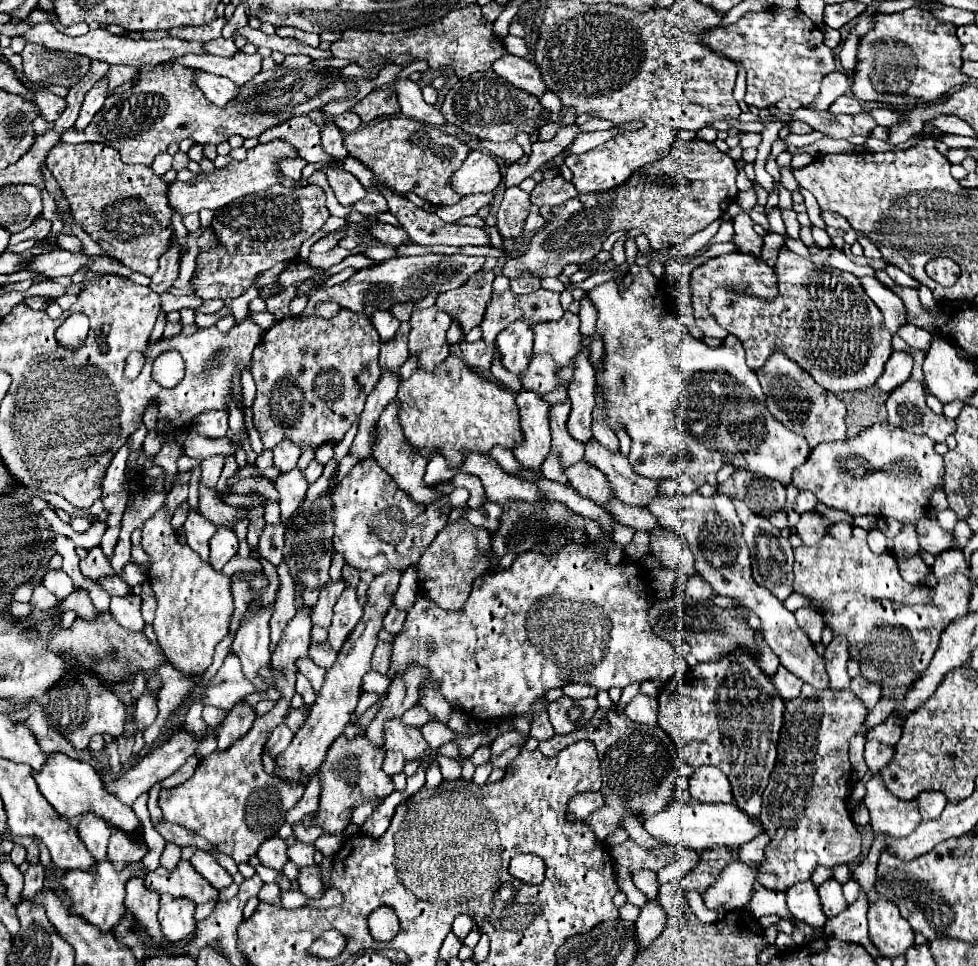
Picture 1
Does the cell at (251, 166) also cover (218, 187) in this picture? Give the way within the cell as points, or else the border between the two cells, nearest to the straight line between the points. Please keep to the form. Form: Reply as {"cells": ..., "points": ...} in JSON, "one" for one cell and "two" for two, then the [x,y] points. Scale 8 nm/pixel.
{"cells":"one","points":[[235,184]]}

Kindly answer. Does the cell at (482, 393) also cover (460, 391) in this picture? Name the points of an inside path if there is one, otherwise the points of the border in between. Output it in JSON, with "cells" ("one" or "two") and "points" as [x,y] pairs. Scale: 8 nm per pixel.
{"cells":"one","points":[[472,389]]}

